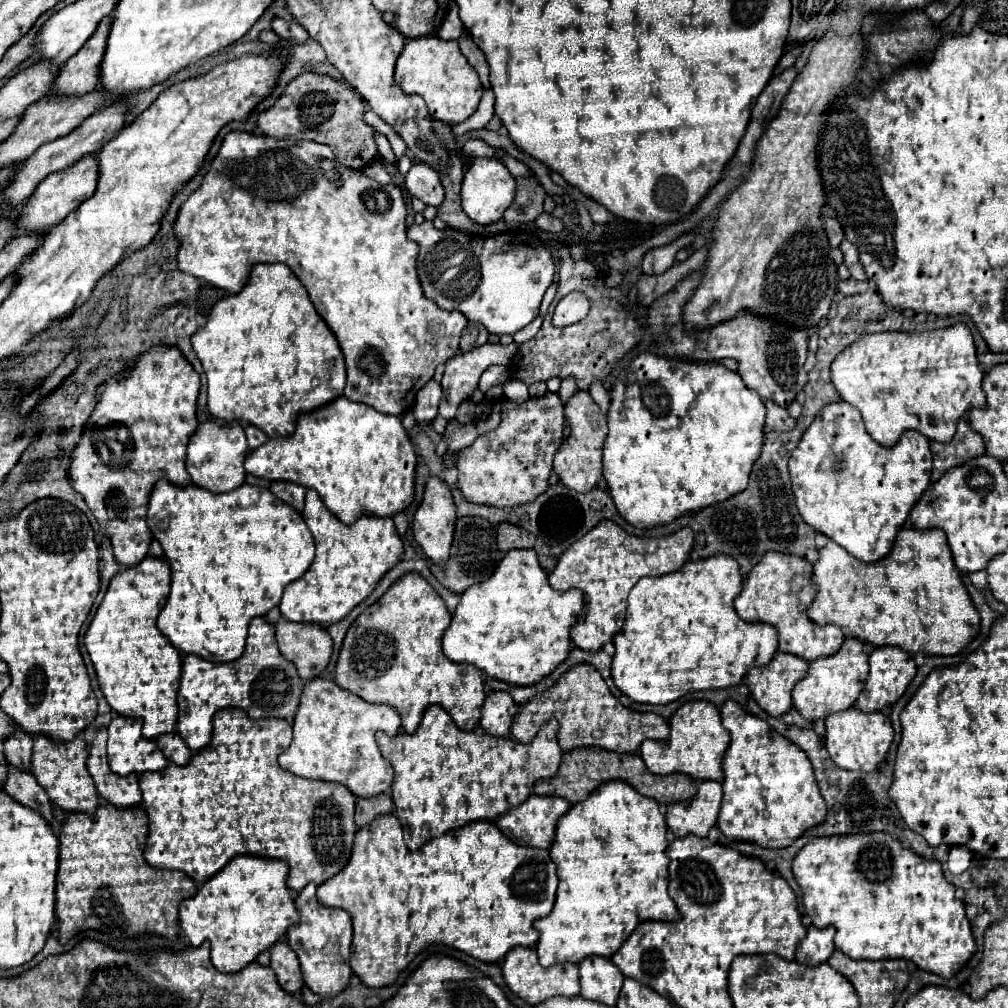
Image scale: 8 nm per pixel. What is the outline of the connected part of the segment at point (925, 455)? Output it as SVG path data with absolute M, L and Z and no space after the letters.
M847 402L827 404L819 412L817 420L807 428L789 460L793 494L801 518L815 528L815 532L825 534L861 562L877 562L891 552L895 536L903 528L911 508L931 484L931 470L933 456L929 440L923 434L905 432L893 448L883 448L867 434L859 410Z

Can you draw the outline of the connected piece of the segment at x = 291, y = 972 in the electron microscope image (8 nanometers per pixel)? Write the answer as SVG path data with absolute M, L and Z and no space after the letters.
M277 942L271 948L271 968L281 984L281 988L289 994L297 994L301 992L301 988L305 986L303 976L301 976L301 968L299 968L299 960L297 956L291 952L289 944L285 942Z

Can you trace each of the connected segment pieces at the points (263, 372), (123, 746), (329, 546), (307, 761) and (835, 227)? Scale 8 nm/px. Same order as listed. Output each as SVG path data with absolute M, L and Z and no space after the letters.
M257 264L241 292L227 296L213 306L207 324L195 332L191 344L209 382L209 412L227 424L253 424L269 438L293 434L299 414L329 404L339 398L345 388L345 360L341 348L313 308L305 286L285 264Z
M115 716L109 724L107 760L109 768L119 776L159 772L169 760L159 752L155 740L147 740L141 734L143 720Z
M315 490L307 492L303 520L315 538L315 560L303 578L285 588L279 610L289 622L307 622L327 628L343 620L375 590L383 574L403 560L405 548L391 518L361 516L353 526L345 526L327 510Z
M327 678L309 680L293 722L293 742L279 756L279 766L299 778L343 784L359 798L373 798L385 794L393 782L393 768L381 756L375 732L395 736L399 728L399 714L387 704L367 704Z
M825 216L823 222L825 222L825 228L827 228L827 236L829 236L829 244L831 244L831 248L839 248L839 244L841 244L843 238L845 238L839 220L837 220L837 218L831 218L831 216L829 216L829 218Z

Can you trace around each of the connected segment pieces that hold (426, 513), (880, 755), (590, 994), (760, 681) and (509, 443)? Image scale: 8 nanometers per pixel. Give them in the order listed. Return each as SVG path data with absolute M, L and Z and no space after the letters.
M435 476L429 478L429 482L425 486L423 502L419 504L415 518L413 518L413 534L415 534L417 544L423 548L425 556L431 562L439 564L449 558L449 550L451 550L453 534L455 534L455 522L457 522L457 508L453 502L451 488L441 478L435 478Z
M849 708L847 712L839 712L825 720L825 748L831 760L845 770L857 772L875 772L879 764L885 760L889 746L893 742L893 726L891 720L883 712L859 712L857 708Z
M591 956L579 964L581 974L581 996L593 1002L615 1006L625 976L611 964L609 958Z
M779 652L769 666L751 668L745 676L745 684L751 690L755 702L769 716L783 716L791 710L791 690L793 686L805 678L809 664L797 656L789 656Z
M559 394L529 398L521 406L503 406L501 424L457 454L459 490L473 504L511 508L533 502L549 486L553 456L563 442L563 404Z

